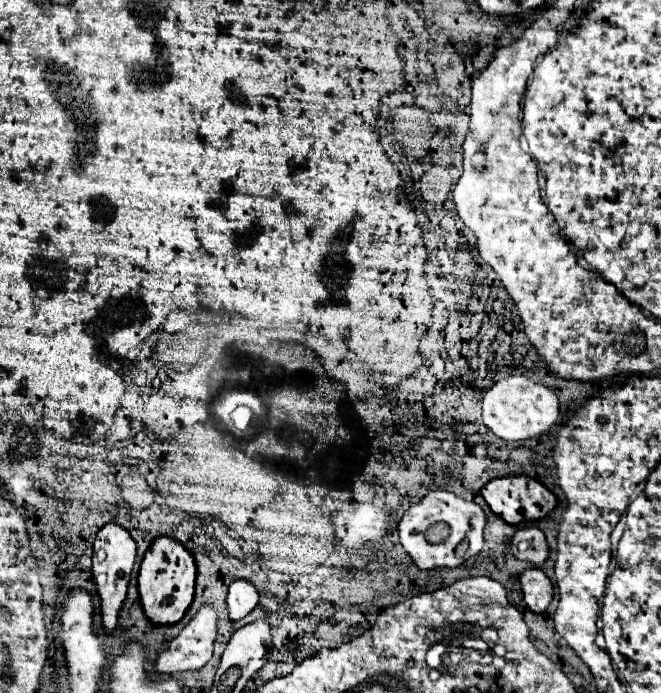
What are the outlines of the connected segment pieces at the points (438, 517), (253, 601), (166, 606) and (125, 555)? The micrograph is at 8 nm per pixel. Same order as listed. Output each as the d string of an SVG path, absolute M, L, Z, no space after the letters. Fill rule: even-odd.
M434 490L434 492L428 492L416 506L412 506L402 516L402 520L398 524L398 532L400 532L400 542L402 542L404 550L412 556L416 566L422 570L430 570L436 566L454 568L454 566L464 564L466 558L472 558L474 554L478 554L484 546L484 536L482 536L484 526L486 526L486 514L476 502L466 502L446 490ZM434 522L444 522L450 528L448 538L440 544L432 544L426 538L426 530Z
M238 578L230 584L230 592L226 598L228 610L230 610L230 618L232 620L240 620L244 618L260 600L260 592L256 590L256 586L244 578Z
M158 536L148 552L144 554L140 574L138 574L138 590L140 602L150 622L154 624L174 624L178 622L194 598L194 582L196 582L196 562L194 554L170 536Z
M110 522L106 526L102 526L96 534L94 540L94 558L92 558L92 574L94 574L94 582L96 582L96 590L100 594L102 600L102 618L104 618L104 628L106 632L112 632L116 628L116 620L118 620L118 612L122 608L122 602L126 598L126 590L128 590L128 580L130 580L130 572L134 566L134 558L136 558L136 542L132 540L130 532L126 528L122 528L116 522Z

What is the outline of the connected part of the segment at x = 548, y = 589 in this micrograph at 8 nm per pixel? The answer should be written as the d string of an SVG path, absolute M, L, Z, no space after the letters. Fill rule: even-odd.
M530 568L520 576L520 584L528 610L534 614L544 614L554 598L554 586L550 578L540 568Z

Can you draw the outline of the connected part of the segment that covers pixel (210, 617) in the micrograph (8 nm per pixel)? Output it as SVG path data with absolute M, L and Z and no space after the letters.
M202 604L198 614L158 656L156 670L176 674L198 670L212 658L212 644L218 636L218 614L212 604Z

